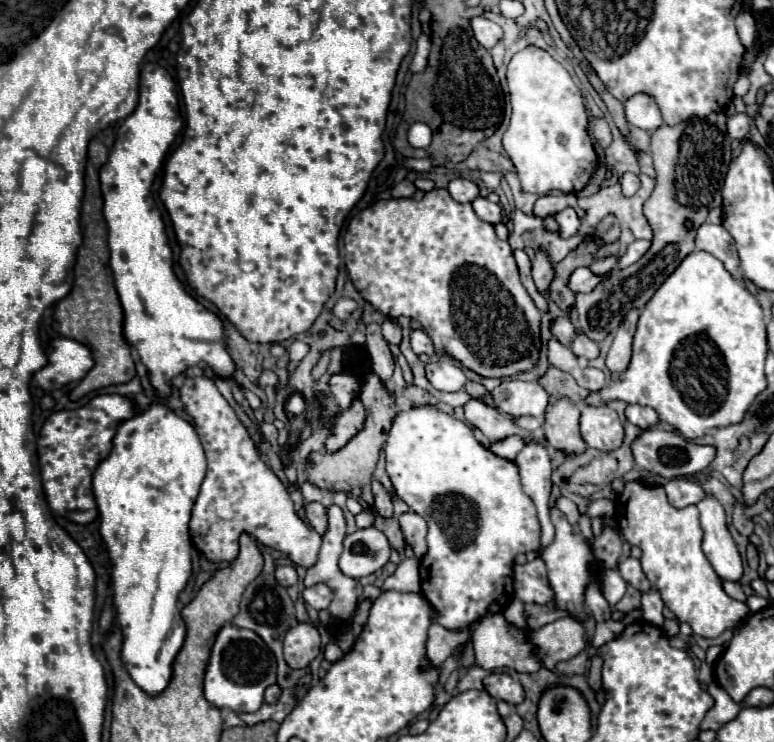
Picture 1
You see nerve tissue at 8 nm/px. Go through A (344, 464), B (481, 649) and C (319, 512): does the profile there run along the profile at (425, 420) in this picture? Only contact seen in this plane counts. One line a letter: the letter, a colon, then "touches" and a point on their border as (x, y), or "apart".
A: touches (396, 414)
B: touches (487, 615)
C: apart

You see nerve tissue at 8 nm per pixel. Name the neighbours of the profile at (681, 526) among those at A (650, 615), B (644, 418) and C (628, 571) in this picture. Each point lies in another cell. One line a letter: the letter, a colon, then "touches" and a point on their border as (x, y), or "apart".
A: touches (662, 599)
B: apart
C: touches (644, 573)

